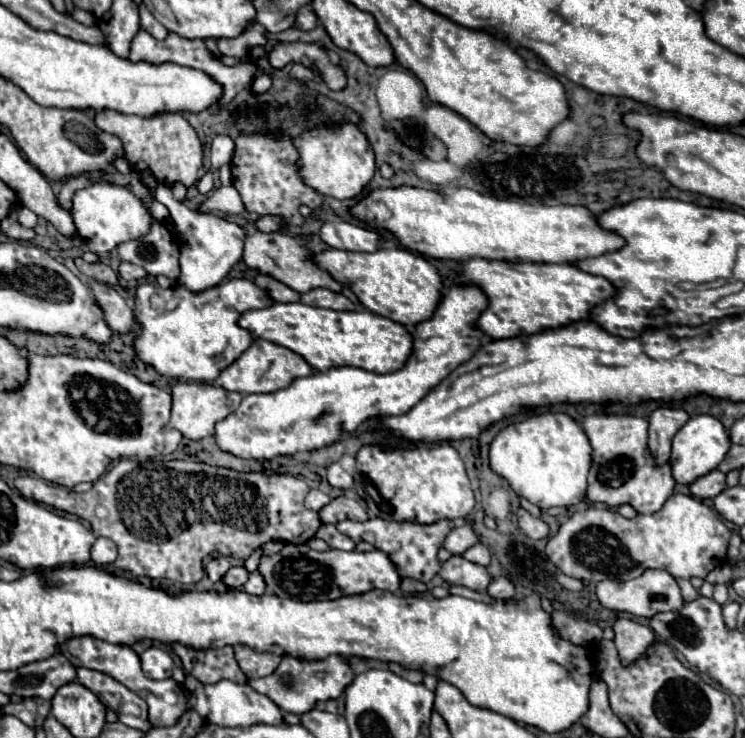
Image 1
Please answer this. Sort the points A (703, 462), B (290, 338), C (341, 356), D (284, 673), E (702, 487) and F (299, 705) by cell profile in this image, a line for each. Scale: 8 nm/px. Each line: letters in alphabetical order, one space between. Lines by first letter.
A
B C
D F
E

